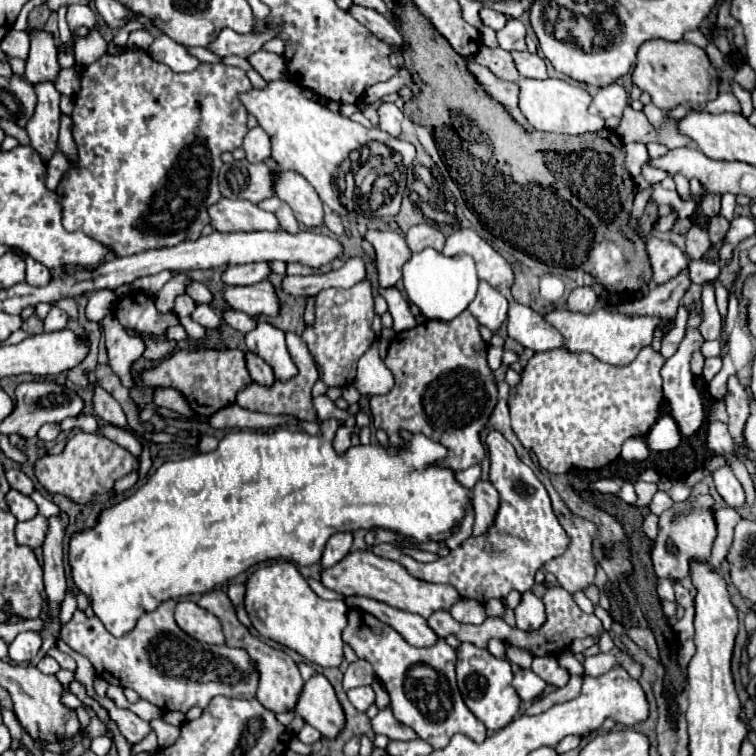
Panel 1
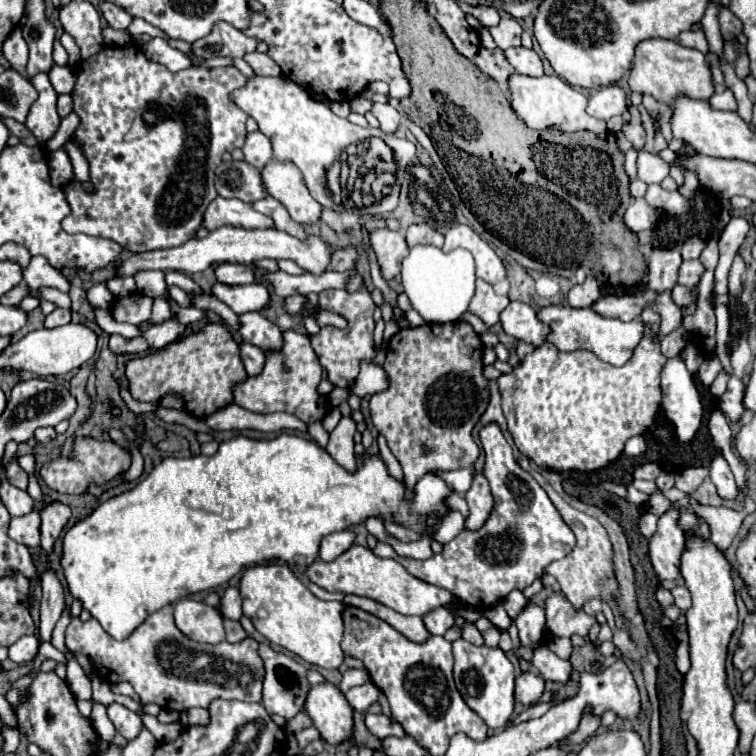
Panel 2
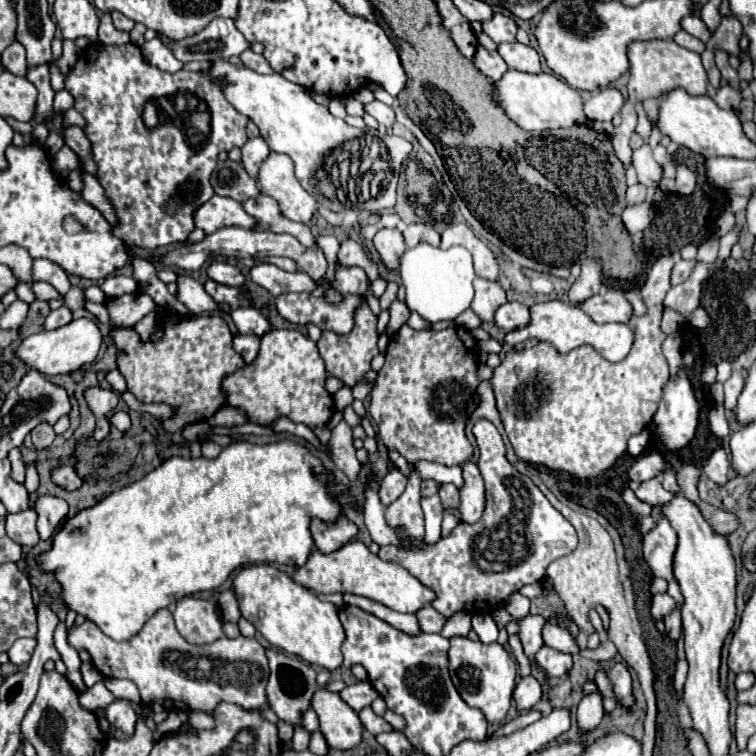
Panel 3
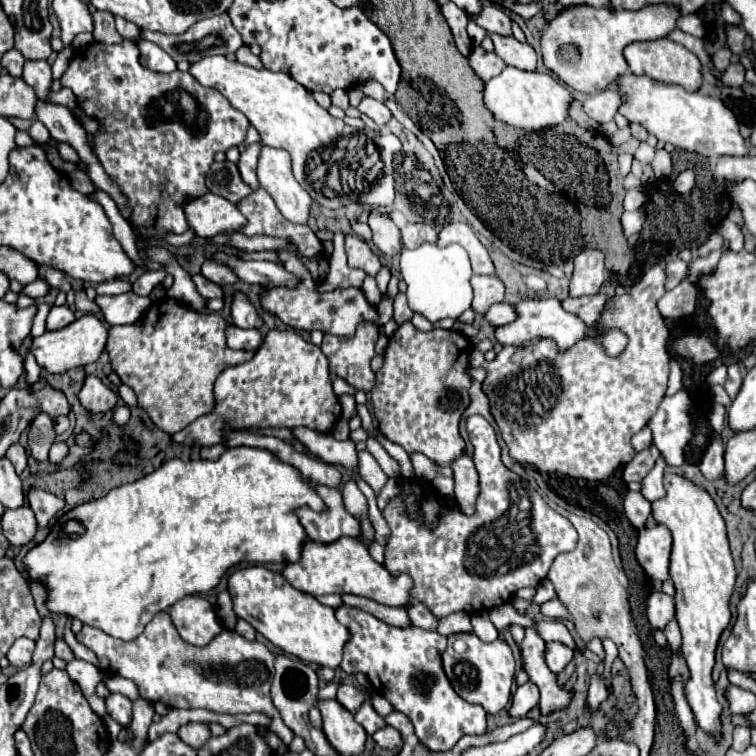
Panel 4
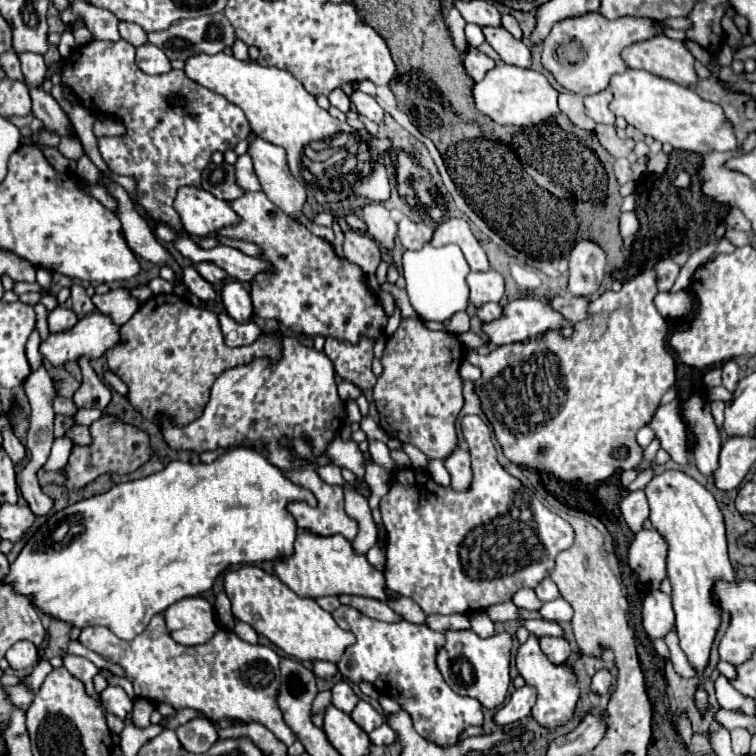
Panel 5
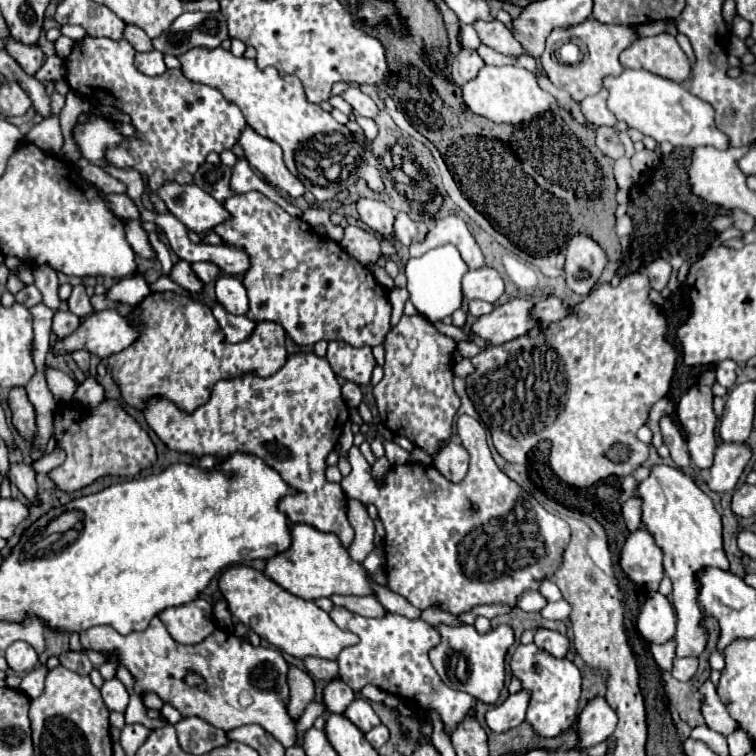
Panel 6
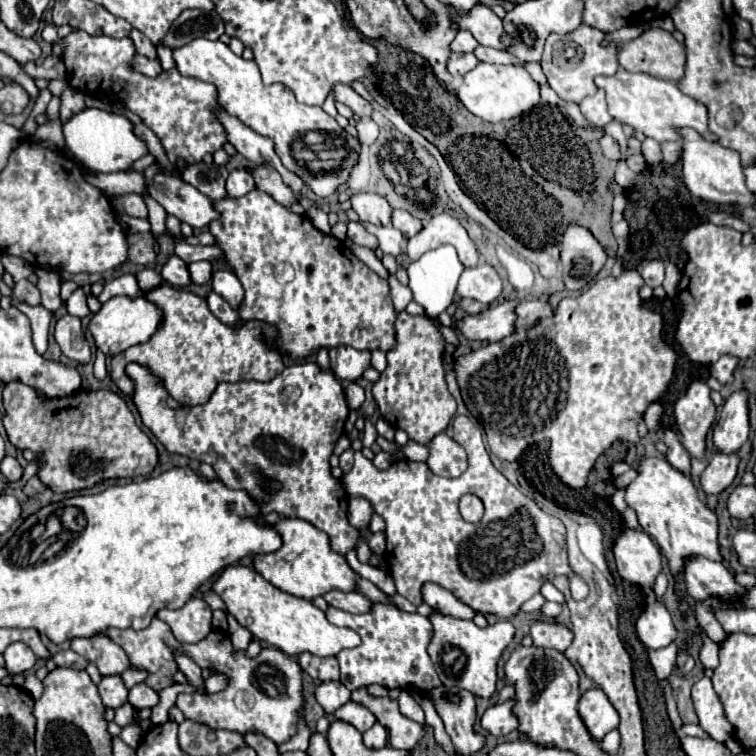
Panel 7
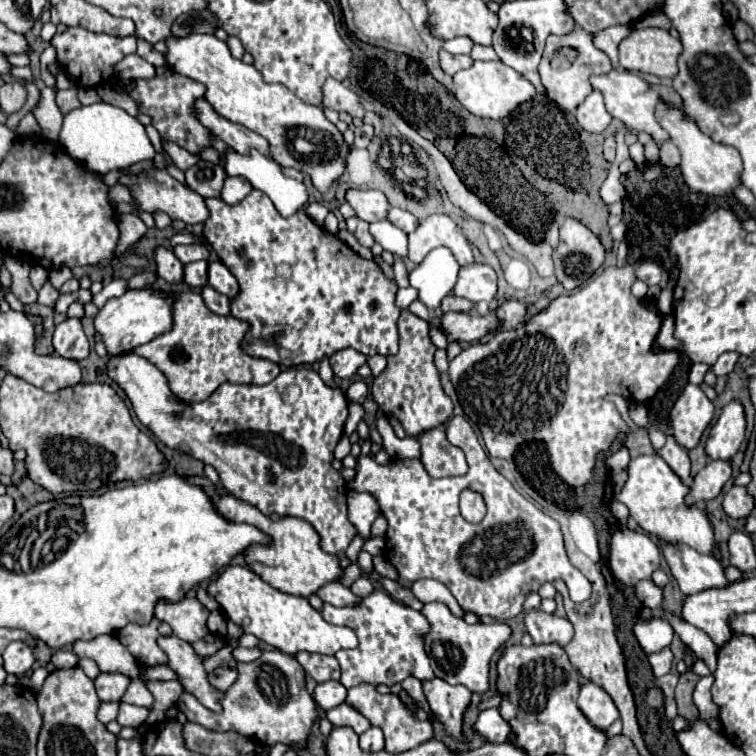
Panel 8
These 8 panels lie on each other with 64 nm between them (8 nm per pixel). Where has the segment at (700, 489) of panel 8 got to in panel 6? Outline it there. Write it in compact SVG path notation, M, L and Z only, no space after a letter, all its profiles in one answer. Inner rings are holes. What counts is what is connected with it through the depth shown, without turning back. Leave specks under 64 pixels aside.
M718 444L714 454L714 464L708 470L708 488L714 492L734 490L736 482L750 460L750 450L746 444Z

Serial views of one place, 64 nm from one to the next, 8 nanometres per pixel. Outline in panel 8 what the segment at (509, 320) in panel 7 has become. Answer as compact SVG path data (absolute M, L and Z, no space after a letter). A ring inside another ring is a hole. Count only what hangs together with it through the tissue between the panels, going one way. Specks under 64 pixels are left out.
M446 312L440 318L440 330L448 338L448 342L474 342L484 334L498 330L498 324L492 312L484 316L468 312Z

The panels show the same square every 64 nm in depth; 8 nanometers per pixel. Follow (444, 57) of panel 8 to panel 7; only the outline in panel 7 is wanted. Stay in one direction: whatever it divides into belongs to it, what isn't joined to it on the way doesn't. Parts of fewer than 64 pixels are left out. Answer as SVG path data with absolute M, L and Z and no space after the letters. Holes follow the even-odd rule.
M452 54L448 58L448 66L446 68L448 68L448 72L452 76L456 76L456 74L466 74L476 64L478 64L478 58L474 54Z

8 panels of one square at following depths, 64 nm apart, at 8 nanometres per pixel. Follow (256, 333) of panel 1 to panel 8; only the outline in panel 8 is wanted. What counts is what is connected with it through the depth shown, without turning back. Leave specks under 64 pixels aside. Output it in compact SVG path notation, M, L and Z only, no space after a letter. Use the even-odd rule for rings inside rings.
M220 260L208 262L208 284L216 288L220 294L226 294L228 298L234 298L238 294L238 282L230 274L230 270Z

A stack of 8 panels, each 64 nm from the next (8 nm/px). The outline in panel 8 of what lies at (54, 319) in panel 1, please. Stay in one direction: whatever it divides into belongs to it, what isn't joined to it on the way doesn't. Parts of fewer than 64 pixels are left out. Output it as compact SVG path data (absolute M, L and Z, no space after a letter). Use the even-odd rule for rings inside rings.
M66 318L54 330L54 352L64 358L84 360L90 352L88 338L80 326L80 318Z

